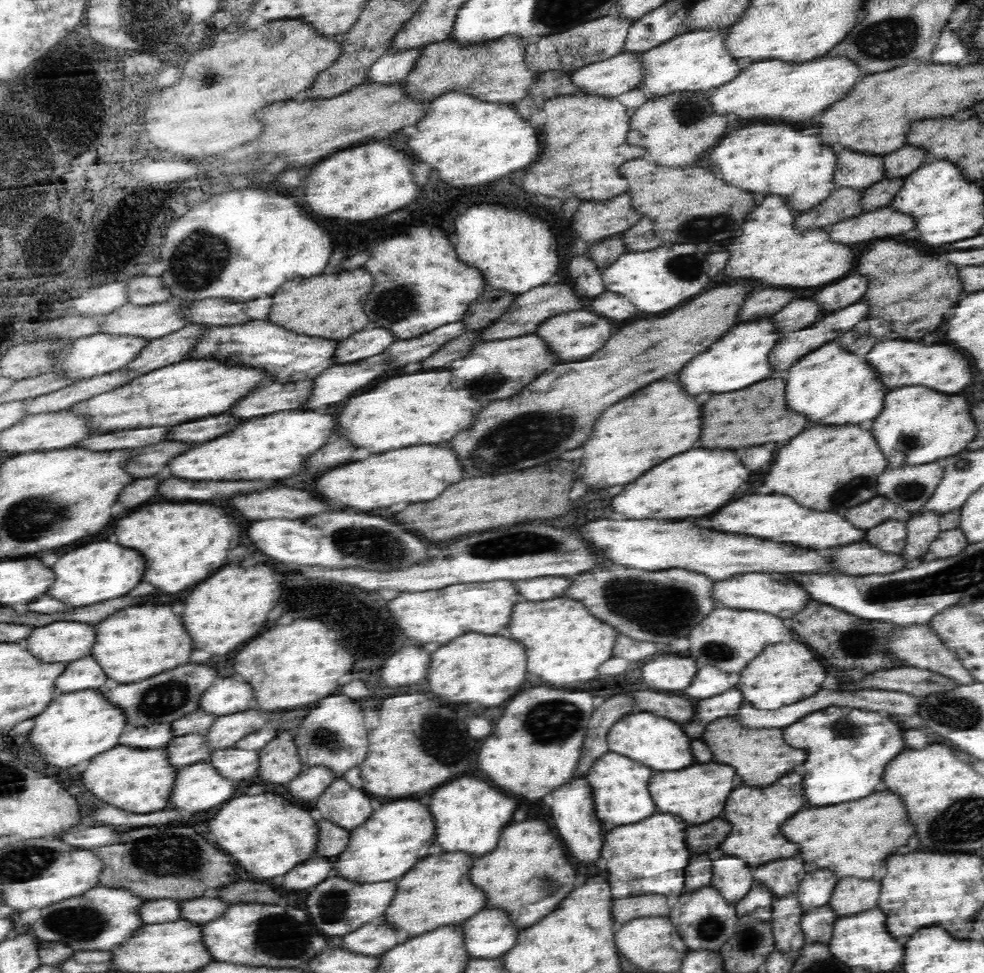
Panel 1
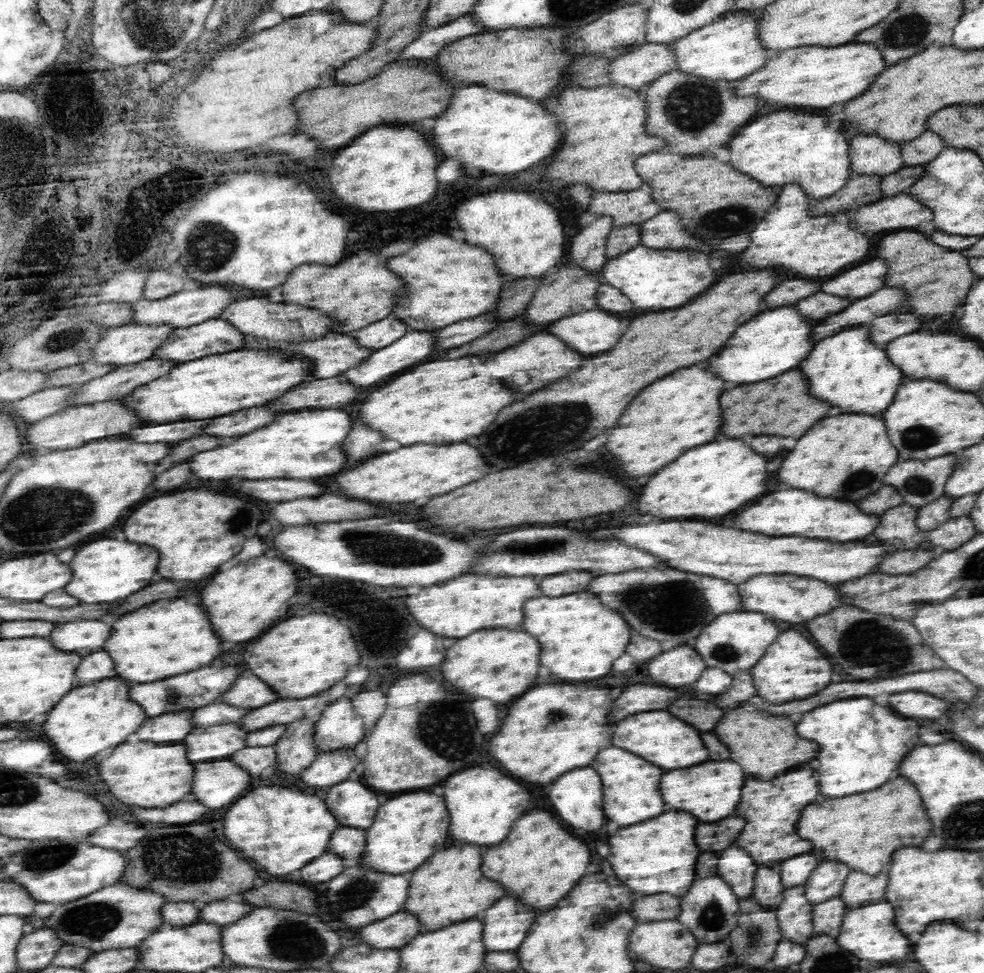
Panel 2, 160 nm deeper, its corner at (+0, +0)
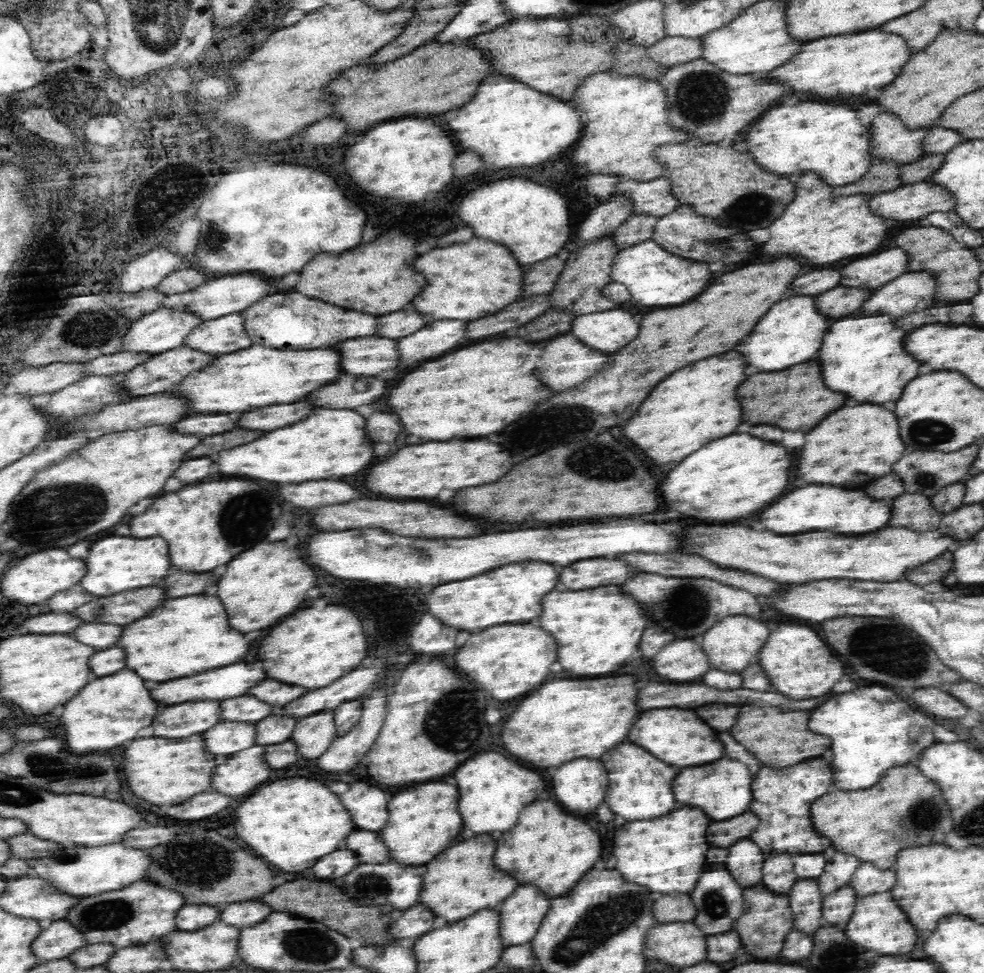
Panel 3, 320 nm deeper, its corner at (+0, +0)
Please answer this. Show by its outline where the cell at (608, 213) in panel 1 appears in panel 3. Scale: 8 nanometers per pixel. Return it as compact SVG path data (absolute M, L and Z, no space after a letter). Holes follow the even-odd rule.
M666 174L651 180L651 182L636 182L626 180L618 187L614 187L612 196L622 195L631 202L634 215L650 215L660 218L674 212L680 201L676 201L674 193L670 192L670 179Z

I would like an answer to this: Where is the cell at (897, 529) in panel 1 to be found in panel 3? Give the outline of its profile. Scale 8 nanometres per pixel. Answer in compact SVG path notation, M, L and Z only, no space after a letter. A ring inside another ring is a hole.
M904 491L893 500L888 526L902 526L918 532L938 529L943 514L932 507L932 499L922 493Z

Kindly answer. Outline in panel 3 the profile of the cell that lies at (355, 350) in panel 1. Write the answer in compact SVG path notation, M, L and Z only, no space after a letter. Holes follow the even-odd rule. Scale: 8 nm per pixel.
M408 306L406 310L398 310L394 314L378 318L378 336L400 340L402 336L414 334L414 330L420 330L424 324L426 318L422 318L422 314L418 314Z

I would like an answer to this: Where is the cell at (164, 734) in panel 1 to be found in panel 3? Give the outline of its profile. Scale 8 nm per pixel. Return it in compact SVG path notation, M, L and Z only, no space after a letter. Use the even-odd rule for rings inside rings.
M204 700L204 702L186 702L164 708L152 724L154 736L186 738L192 734L206 732L214 724L220 723L220 715L218 715L220 706L220 701Z

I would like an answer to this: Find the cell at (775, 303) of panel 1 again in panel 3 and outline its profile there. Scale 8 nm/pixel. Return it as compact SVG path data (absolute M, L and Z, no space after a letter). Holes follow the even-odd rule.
M842 265L818 268L808 274L802 274L792 284L792 294L796 296L816 296L839 285L842 278Z

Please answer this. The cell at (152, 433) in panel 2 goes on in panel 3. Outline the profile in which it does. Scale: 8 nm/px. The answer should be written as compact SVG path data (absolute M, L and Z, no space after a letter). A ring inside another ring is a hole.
M196 414L190 418L184 418L174 424L176 432L180 434L220 434L226 430L232 430L238 424L238 414Z

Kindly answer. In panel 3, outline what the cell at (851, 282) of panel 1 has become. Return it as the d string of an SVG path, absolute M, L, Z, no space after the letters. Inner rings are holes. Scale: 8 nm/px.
M898 248L866 255L866 258L860 260L850 260L842 265L842 278L839 279L839 284L846 287L866 287L874 292L906 273L906 260L906 252Z

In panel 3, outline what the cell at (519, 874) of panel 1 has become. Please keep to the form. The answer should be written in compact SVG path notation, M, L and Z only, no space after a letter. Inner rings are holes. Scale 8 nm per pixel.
M536 800L522 810L518 824L498 840L494 864L514 874L520 884L532 882L546 896L562 896L596 864L602 856L600 834L582 818L566 814L554 800Z

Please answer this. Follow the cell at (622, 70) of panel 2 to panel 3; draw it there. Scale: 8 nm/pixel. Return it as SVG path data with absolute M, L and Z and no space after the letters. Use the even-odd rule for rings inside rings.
M667 36L648 48L648 55L660 65L672 68L699 57L699 38Z

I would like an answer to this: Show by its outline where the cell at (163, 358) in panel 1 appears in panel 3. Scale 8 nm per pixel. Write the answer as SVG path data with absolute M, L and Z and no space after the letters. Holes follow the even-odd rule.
M242 313L205 320L191 330L182 342L182 345L191 349L216 356L244 350L252 344L252 339L242 324Z

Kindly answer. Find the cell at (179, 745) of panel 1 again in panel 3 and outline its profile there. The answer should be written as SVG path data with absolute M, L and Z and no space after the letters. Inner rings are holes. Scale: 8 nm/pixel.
M224 721L214 724L204 734L204 741L212 754L234 754L255 745L256 725L247 722Z

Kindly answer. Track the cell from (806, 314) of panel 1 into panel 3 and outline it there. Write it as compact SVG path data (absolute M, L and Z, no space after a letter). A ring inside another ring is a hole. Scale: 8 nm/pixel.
M839 284L836 288L820 294L816 298L816 307L830 321L841 319L858 311L871 293L866 287L846 287Z

